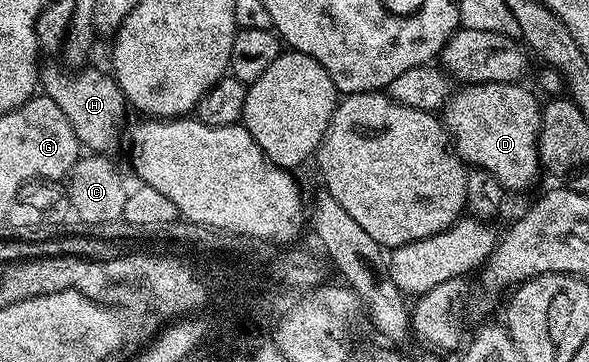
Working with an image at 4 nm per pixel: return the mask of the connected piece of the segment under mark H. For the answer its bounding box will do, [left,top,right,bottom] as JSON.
[39,61,127,153]

